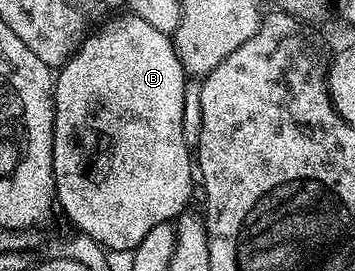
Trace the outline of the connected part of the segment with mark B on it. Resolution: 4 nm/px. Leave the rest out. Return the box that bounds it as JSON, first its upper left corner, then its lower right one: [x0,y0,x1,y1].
[52,16,192,252]

